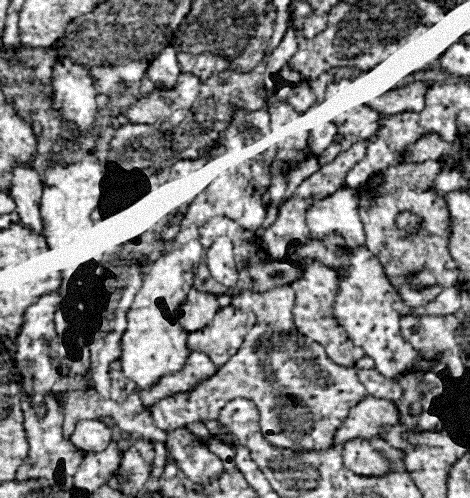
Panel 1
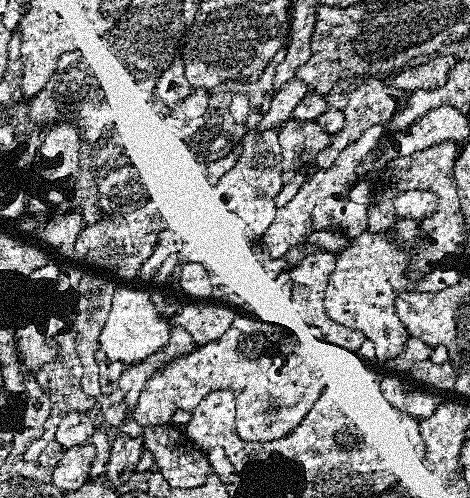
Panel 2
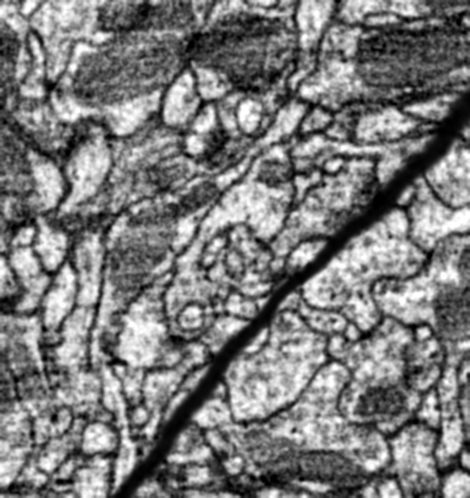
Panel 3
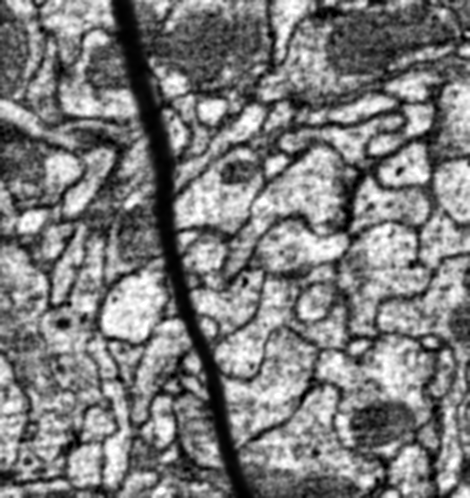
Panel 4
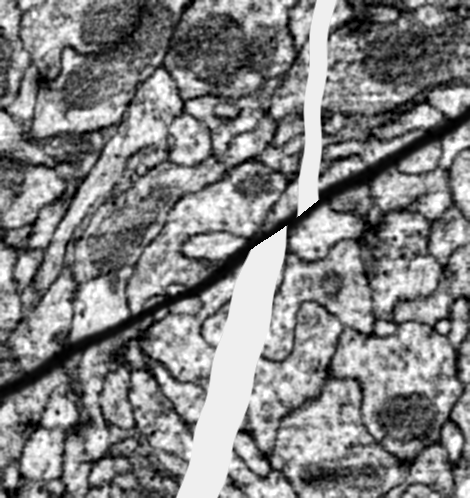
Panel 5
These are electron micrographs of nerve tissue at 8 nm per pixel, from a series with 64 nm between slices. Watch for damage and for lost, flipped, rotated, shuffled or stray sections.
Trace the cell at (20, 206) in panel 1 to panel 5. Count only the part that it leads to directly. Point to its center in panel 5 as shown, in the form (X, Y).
(30, 261)

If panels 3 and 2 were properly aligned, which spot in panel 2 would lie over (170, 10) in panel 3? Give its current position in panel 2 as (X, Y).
(162, 6)

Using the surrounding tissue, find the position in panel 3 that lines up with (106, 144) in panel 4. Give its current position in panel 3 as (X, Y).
(94, 163)

